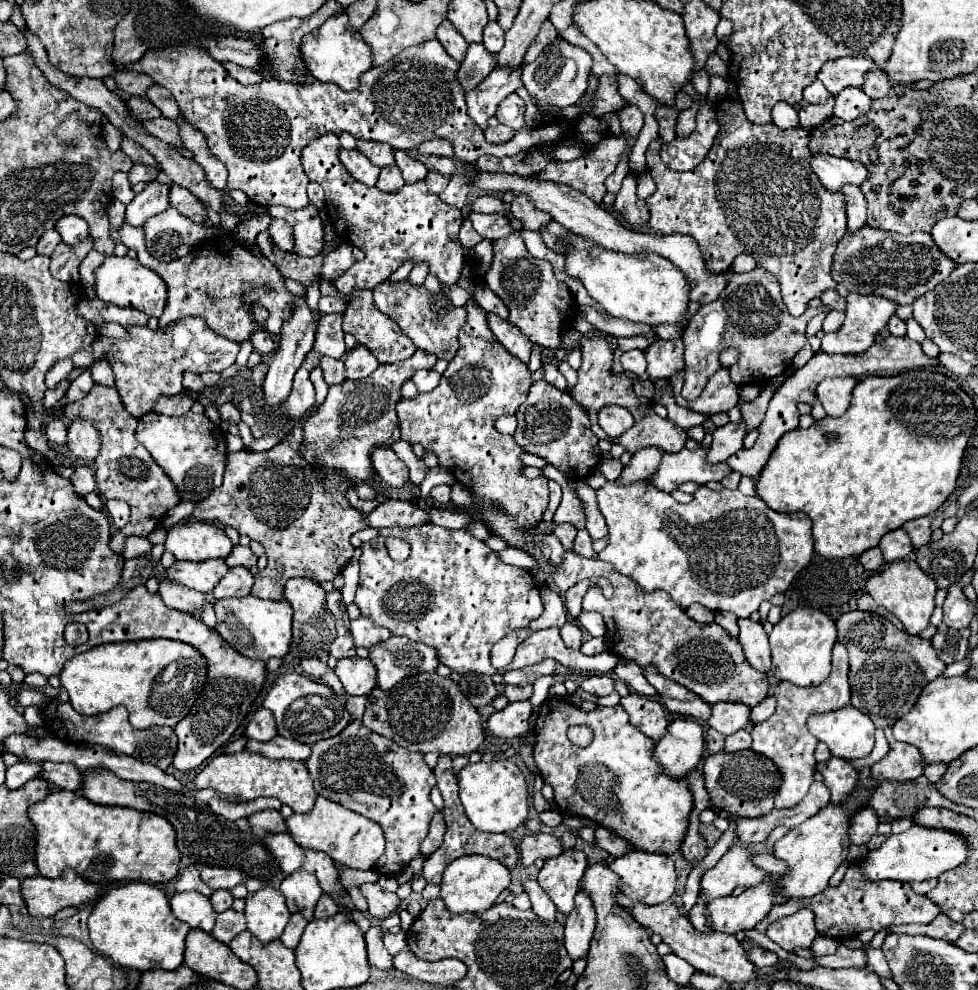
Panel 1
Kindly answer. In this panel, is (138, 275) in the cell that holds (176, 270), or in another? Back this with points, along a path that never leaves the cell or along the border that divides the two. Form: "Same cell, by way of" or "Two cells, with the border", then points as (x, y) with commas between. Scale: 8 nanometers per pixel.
Two cells, with the border (137, 258), (141, 265), (160, 275), (165, 282), (167, 290), (166, 307), (163, 309), (161, 317), (158, 318)

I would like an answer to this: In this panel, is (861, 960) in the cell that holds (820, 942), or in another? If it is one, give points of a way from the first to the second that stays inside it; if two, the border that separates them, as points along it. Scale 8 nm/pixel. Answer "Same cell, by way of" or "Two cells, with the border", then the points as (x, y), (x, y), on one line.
Two cells, with the border (814, 957), (822, 957), (833, 954), (835, 951), (837, 951), (837, 949), (839, 949), (841, 941)

